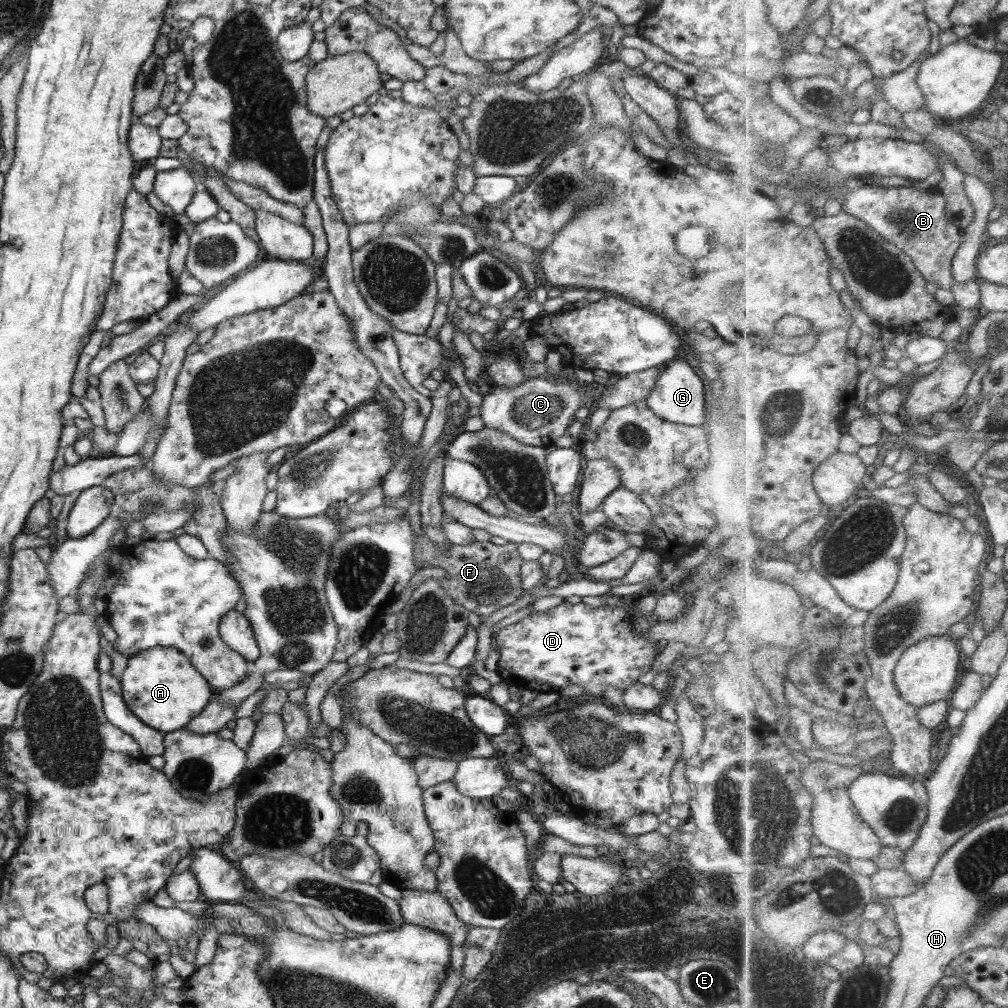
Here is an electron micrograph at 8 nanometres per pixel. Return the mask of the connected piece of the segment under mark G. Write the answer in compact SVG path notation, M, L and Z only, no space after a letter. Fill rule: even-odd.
M674 360L663 366L656 377L654 388L645 400L648 408L662 417L666 422L683 424L686 426L700 426L706 421L706 401L704 400L704 385L702 379L684 360Z

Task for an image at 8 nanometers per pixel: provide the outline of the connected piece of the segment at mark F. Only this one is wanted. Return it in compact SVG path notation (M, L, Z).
M420 534L415 536L414 540L414 561L417 569L427 567L444 569L448 576L440 578L439 583L448 592L448 596L470 612L486 618L492 612L522 597L524 588L520 572L525 561L520 557L517 547L518 545L512 542L505 546L496 546L492 542L476 541L462 546L450 543L442 551L426 534Z

